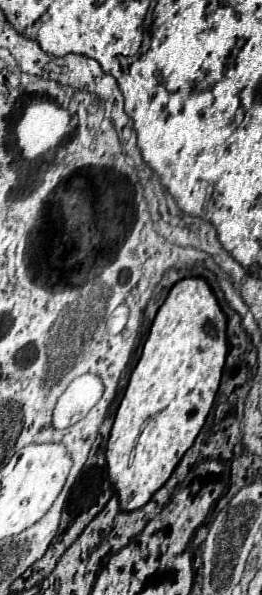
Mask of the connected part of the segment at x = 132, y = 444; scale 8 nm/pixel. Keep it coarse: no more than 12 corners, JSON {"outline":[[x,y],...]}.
{"outline":[[203,278],[159,308],[106,445],[123,512],[201,432],[227,356]]}

